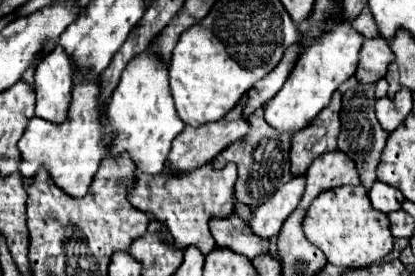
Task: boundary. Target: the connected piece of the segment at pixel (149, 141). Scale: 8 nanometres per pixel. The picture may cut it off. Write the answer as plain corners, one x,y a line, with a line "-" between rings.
154,43
150,45
150,51
136,55
126,65
120,83
110,97
106,117
108,117
108,131
116,133
110,145
112,155
128,151
136,167
148,175
156,175
164,169
172,139
184,129
184,123
182,119
178,119
168,89
168,63
162,61
162,57
154,51

